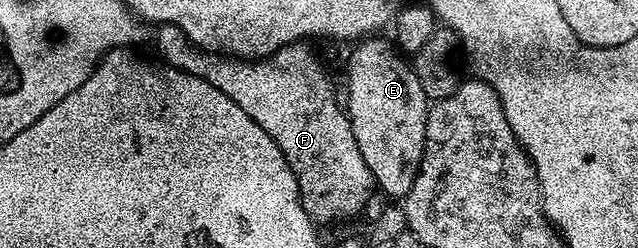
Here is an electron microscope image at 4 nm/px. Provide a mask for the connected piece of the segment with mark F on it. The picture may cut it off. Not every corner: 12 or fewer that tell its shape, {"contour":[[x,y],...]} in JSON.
{"contour":[[158,26],[162,60],[229,95],[316,226],[373,175],[310,44],[244,59]]}

